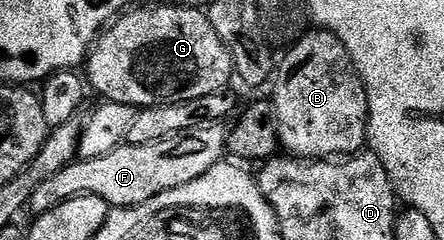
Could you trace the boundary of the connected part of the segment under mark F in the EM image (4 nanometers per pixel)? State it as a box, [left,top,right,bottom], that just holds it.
[28,125,227,215]

